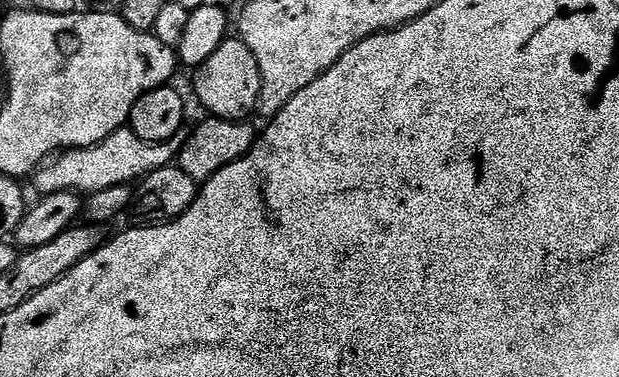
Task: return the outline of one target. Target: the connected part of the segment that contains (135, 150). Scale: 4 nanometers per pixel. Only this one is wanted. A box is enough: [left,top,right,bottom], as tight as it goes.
[31,129,186,196]

